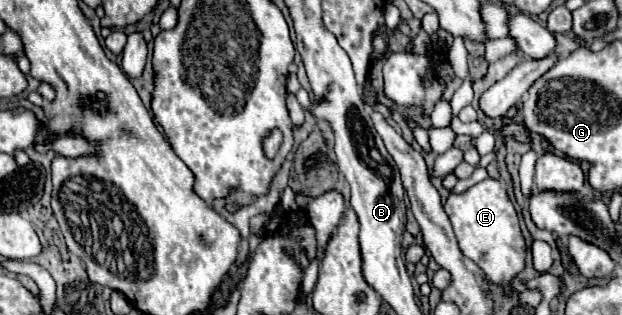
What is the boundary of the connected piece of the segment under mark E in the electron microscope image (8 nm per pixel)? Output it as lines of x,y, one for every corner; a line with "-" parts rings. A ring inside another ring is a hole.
486,178
462,194
450,192
444,204
444,212
454,226
460,250
470,260
474,260
494,284
506,286
522,272
526,256
524,238
520,232
516,210
506,194
506,186
500,180

